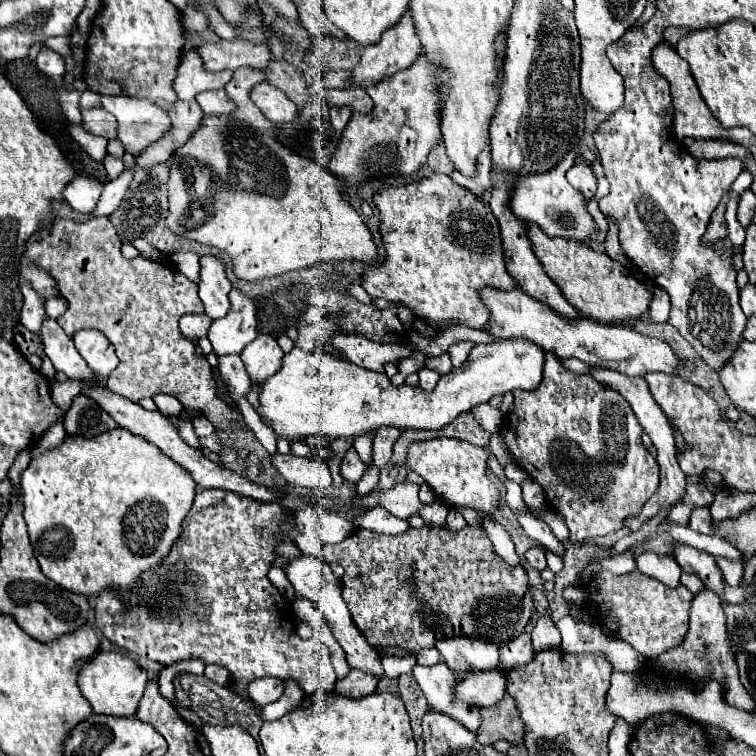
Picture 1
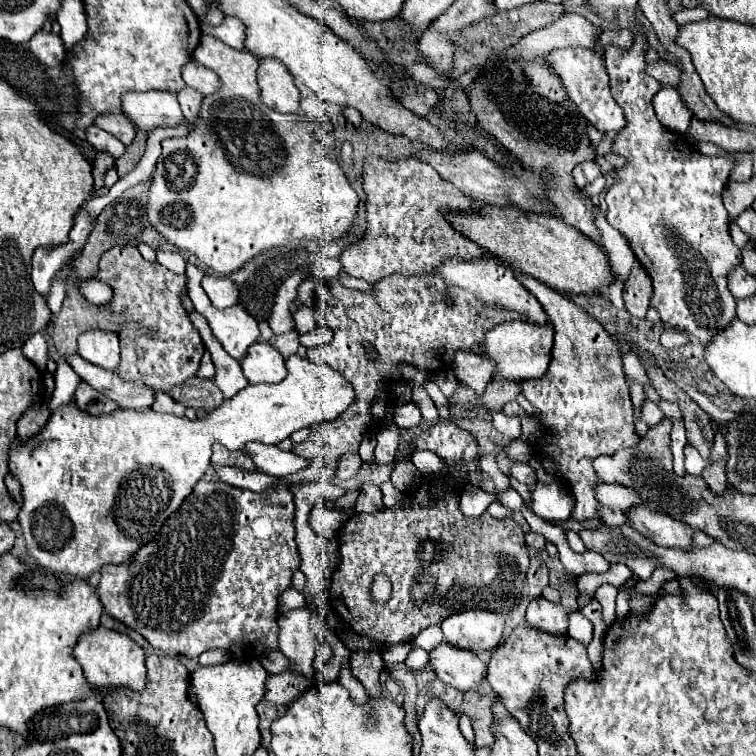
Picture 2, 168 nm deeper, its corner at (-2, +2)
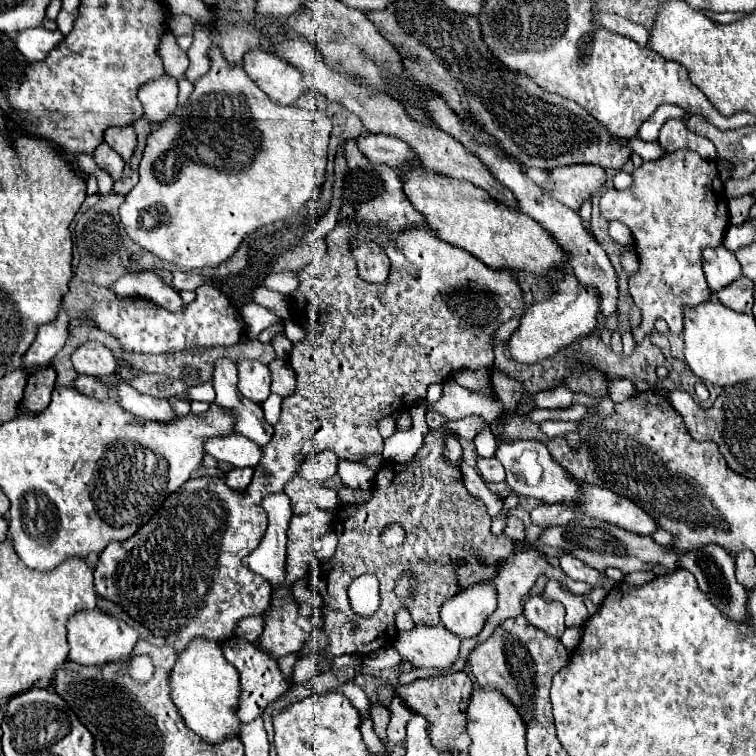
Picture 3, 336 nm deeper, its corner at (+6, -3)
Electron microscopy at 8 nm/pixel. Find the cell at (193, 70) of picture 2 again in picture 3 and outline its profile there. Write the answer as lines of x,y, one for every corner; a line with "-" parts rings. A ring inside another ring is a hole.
168,33
168,37
164,37
164,45
160,47
160,57
164,61
164,69
170,77
180,79
186,69
188,69
188,57
186,53
176,45
176,39
172,33

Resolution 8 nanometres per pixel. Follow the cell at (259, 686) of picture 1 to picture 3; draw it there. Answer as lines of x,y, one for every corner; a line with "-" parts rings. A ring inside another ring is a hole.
196,639
184,653
178,655
178,663
170,673
172,697
184,719
184,723
200,735
200,739
208,745
222,745
228,739
240,735
240,719
238,719
238,699
242,693
240,673
236,667
224,661
220,641
204,641

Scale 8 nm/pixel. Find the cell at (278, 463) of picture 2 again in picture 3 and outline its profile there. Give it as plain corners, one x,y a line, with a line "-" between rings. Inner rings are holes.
242,435
212,437
206,441
206,453
218,461
228,461
234,467
256,469
262,461
262,449

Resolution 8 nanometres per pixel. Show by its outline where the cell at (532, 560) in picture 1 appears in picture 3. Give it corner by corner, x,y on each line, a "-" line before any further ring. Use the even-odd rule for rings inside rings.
508,515
508,527
506,527
504,533
506,533
512,541
516,541
516,543
524,543
524,537
526,537
526,533
524,533
524,523
522,523
518,517

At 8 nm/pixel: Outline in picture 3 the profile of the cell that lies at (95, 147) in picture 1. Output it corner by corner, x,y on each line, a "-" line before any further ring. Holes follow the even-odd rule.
100,143
100,145
94,149
92,157
94,157
96,165
98,165
102,171
106,171
114,181
120,179
124,161
120,159
120,155
118,155
114,149
110,149
106,143

